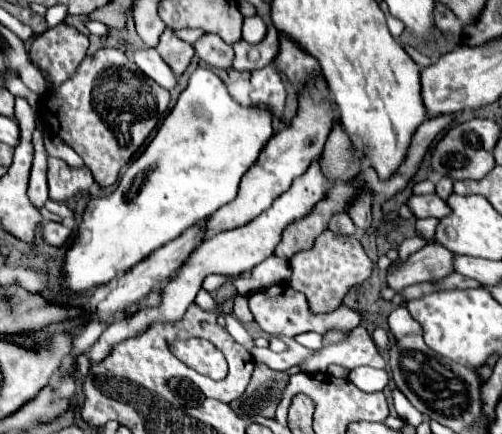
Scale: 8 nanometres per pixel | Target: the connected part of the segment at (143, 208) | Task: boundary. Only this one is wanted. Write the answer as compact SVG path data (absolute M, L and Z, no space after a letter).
M196 69L192 75L190 75L190 81L188 81L188 87L182 91L182 95L178 97L178 103L176 107L172 109L172 113L164 119L162 127L158 129L156 137L150 141L150 145L142 151L140 157L136 157L128 169L124 171L122 175L122 181L118 185L118 189L106 197L98 197L98 199L92 199L84 213L82 213L82 221L78 225L78 233L76 233L76 243L66 251L64 259L62 259L62 289L66 291L72 291L72 293L78 293L78 291L86 291L86 289L92 289L92 287L98 287L98 285L104 285L108 281L112 281L120 271L128 271L132 269L136 263L140 263L144 257L148 257L152 251L156 251L158 247L166 245L168 241L176 239L178 235L182 235L188 227L196 225L196 223L202 223L204 219L208 219L212 213L216 213L220 207L228 205L230 201L234 201L236 193L238 193L238 185L240 185L240 179L242 175L248 171L248 167L256 161L258 153L262 151L262 147L266 145L266 141L272 137L272 115L266 111L266 109L254 109L254 107L240 107L238 103L232 101L232 97L228 95L226 91L226 85L220 81L220 77L216 73L212 73L210 69Z

